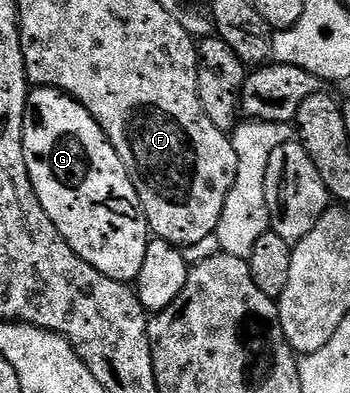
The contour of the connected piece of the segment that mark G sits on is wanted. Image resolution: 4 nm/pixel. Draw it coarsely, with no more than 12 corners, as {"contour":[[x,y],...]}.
{"contour":[[30,90],[23,157],[67,245],[132,284],[151,240],[79,101]]}

